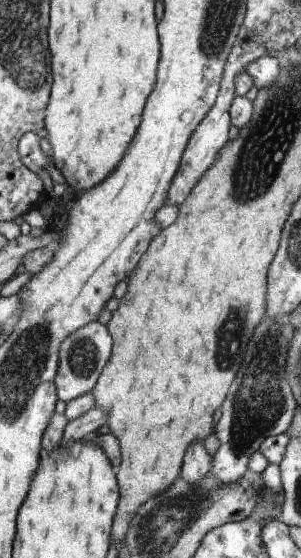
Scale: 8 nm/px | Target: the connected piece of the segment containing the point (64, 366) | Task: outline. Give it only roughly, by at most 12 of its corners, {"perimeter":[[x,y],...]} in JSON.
{"perimeter":[[93,321],[67,337],[55,379],[68,404],[91,393],[113,339]]}

